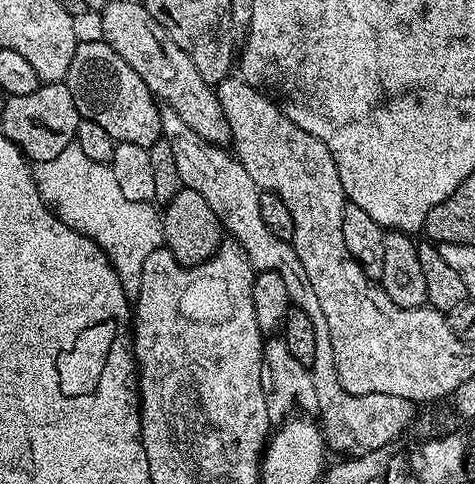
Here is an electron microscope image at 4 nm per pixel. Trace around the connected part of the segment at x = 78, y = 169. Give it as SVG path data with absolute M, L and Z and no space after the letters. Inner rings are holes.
M74 144L65 148L61 156L38 163L33 173L37 188L55 217L69 224L69 228L92 238L106 252L127 297L134 300L141 288L141 268L145 268L149 252L163 246L160 211L151 202L128 200L121 193L110 165L85 156L85 152Z

